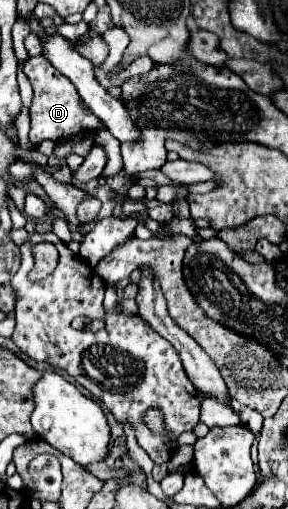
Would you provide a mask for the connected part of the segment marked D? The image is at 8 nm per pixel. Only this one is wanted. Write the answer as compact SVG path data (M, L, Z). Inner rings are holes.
M34 56L32 60L26 60L24 64L24 74L32 82L34 88L34 100L30 106L30 146L36 148L42 140L62 140L72 134L82 134L82 132L96 132L104 128L104 124L90 114L90 108L82 102L82 98L76 92L76 86L68 82L44 56Z

